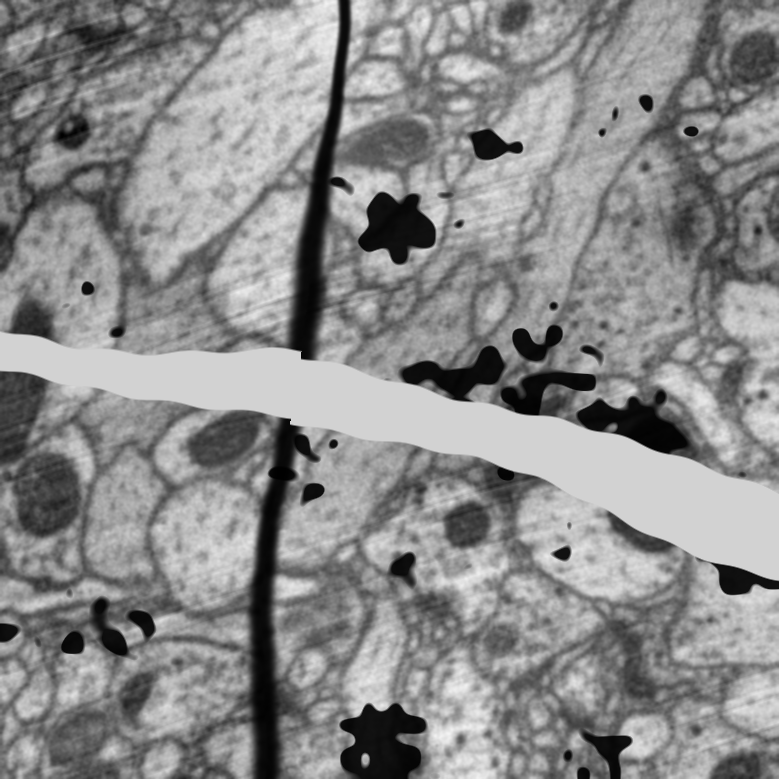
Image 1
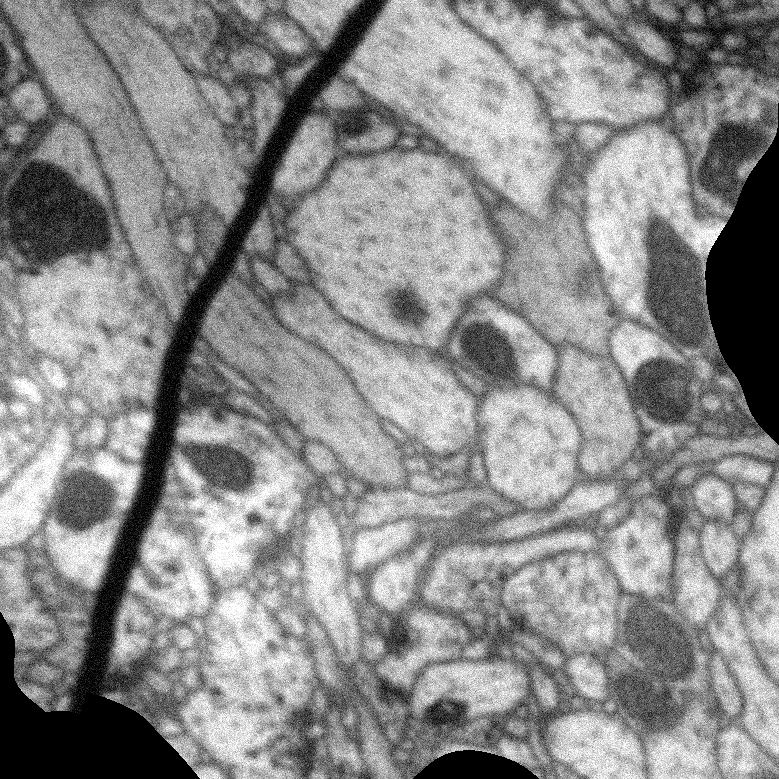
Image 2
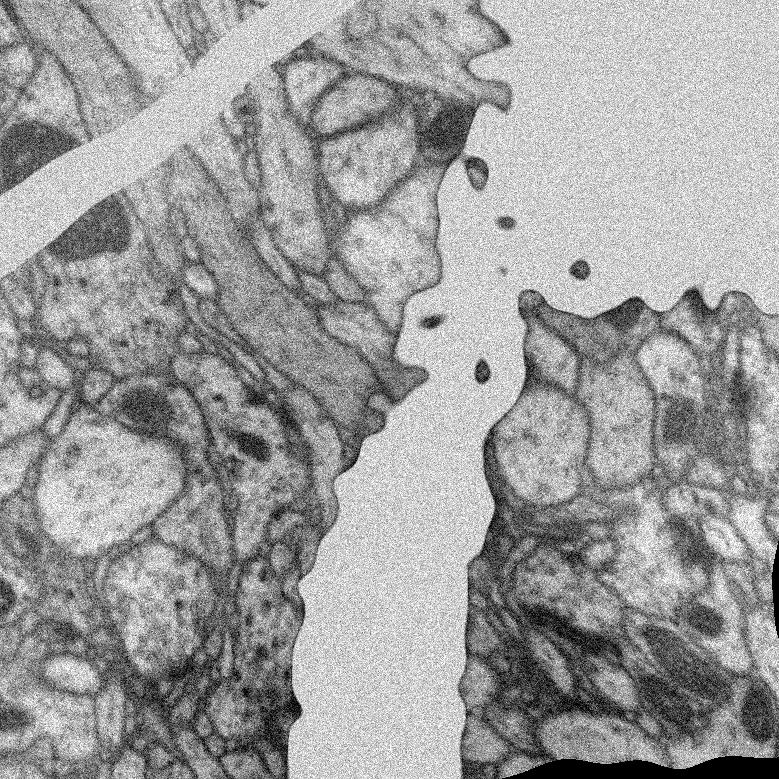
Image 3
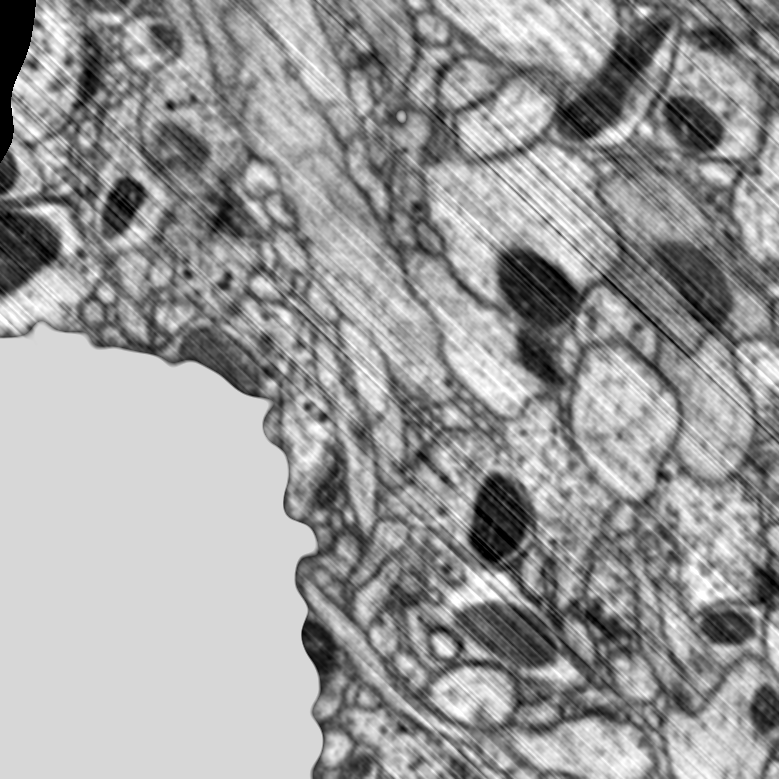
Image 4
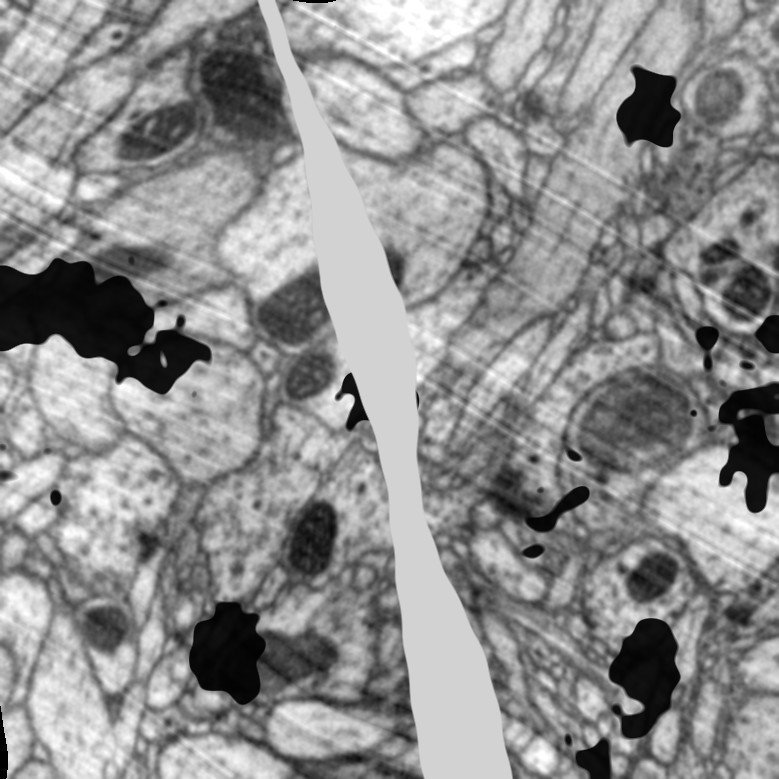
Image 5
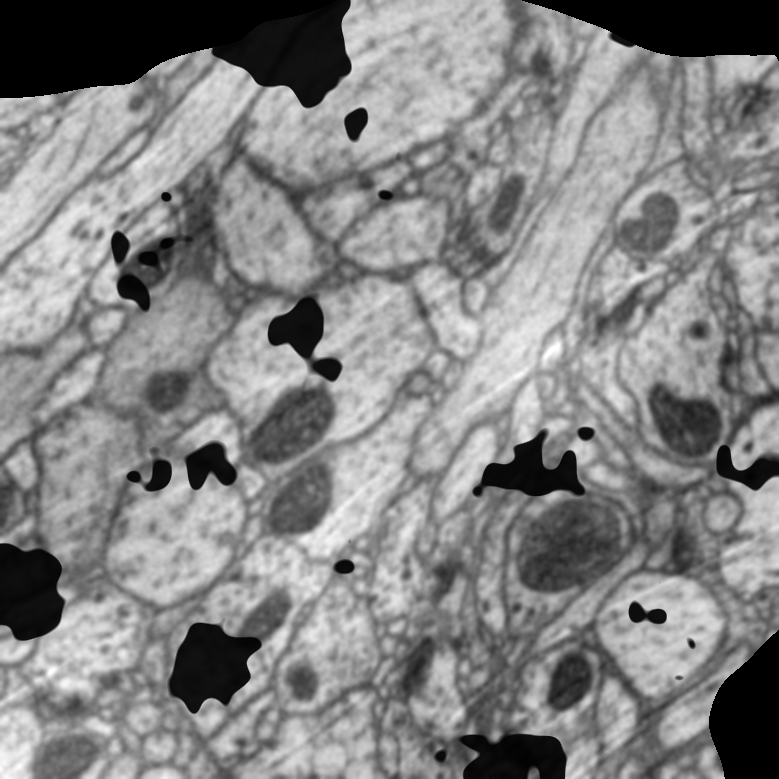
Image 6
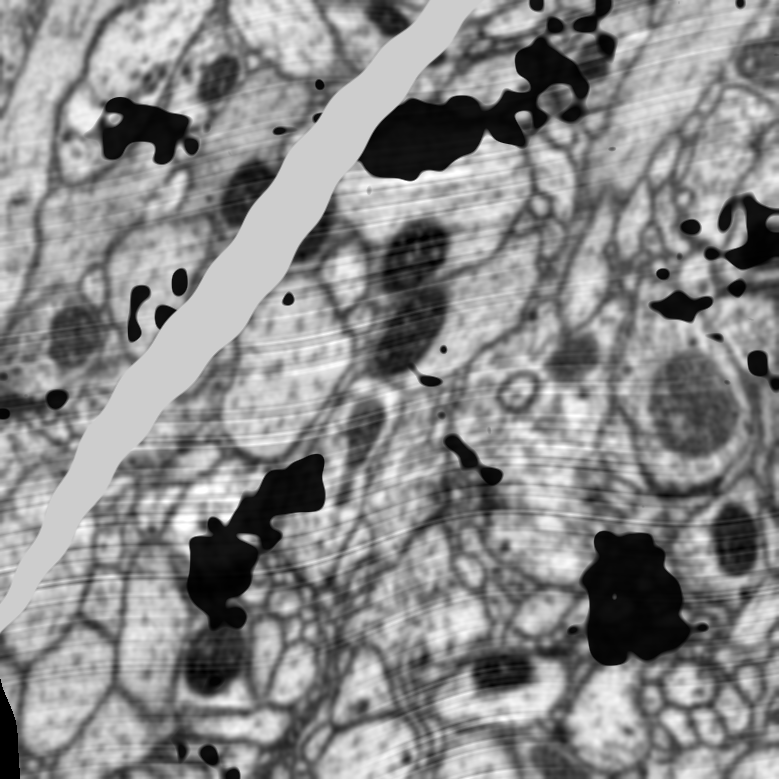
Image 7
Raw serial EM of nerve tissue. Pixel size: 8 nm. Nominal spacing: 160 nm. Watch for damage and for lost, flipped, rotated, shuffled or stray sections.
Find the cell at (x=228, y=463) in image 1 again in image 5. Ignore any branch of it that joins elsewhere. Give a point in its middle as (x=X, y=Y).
(x=217, y=316)

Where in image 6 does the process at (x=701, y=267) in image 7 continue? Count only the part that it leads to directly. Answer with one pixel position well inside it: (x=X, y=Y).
(x=581, y=450)

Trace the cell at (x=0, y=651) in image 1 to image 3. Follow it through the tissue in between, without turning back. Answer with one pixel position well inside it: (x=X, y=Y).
(x=721, y=538)

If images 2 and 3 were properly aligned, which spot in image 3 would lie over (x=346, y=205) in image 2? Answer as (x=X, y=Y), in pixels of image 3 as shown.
(x=421, y=235)

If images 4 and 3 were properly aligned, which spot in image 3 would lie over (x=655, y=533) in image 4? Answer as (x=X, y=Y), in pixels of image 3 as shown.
(x=580, y=527)

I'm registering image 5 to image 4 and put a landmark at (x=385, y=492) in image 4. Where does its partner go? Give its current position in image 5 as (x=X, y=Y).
(x=447, y=509)

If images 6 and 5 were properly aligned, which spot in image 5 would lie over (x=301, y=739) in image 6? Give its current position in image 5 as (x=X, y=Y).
(x=298, y=602)

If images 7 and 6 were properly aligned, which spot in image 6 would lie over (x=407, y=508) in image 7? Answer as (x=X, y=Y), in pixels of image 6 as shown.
(x=332, y=665)

